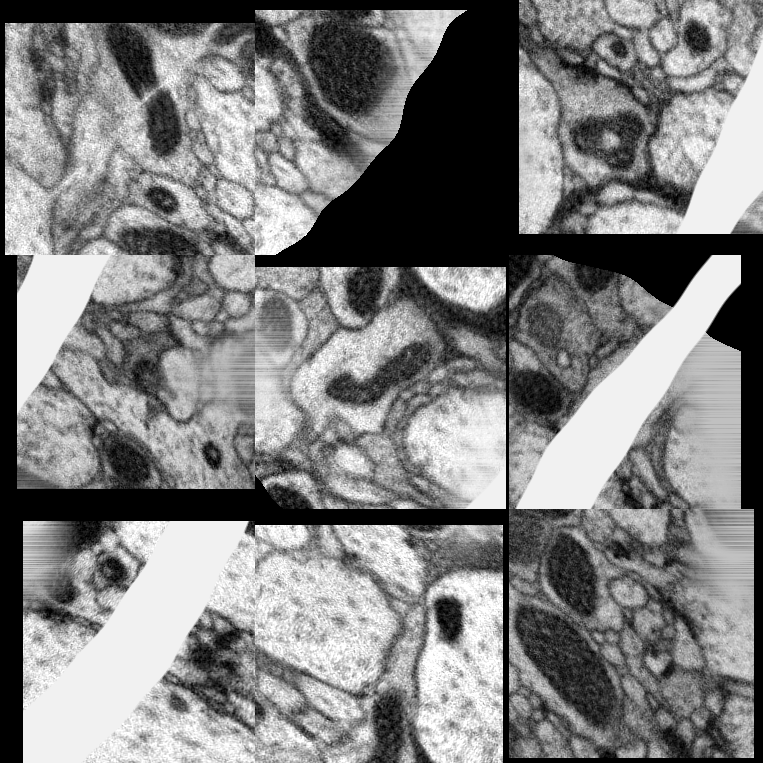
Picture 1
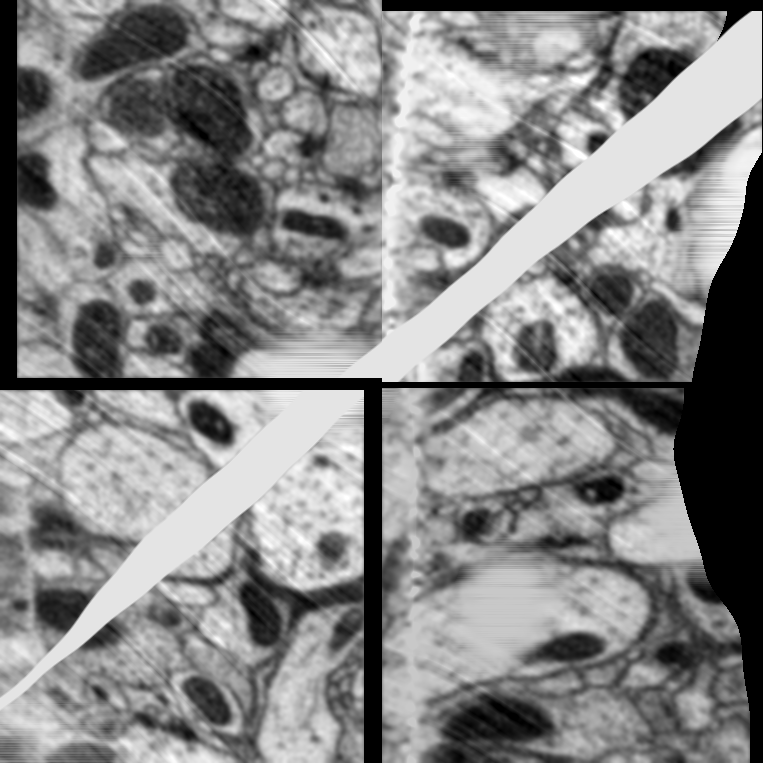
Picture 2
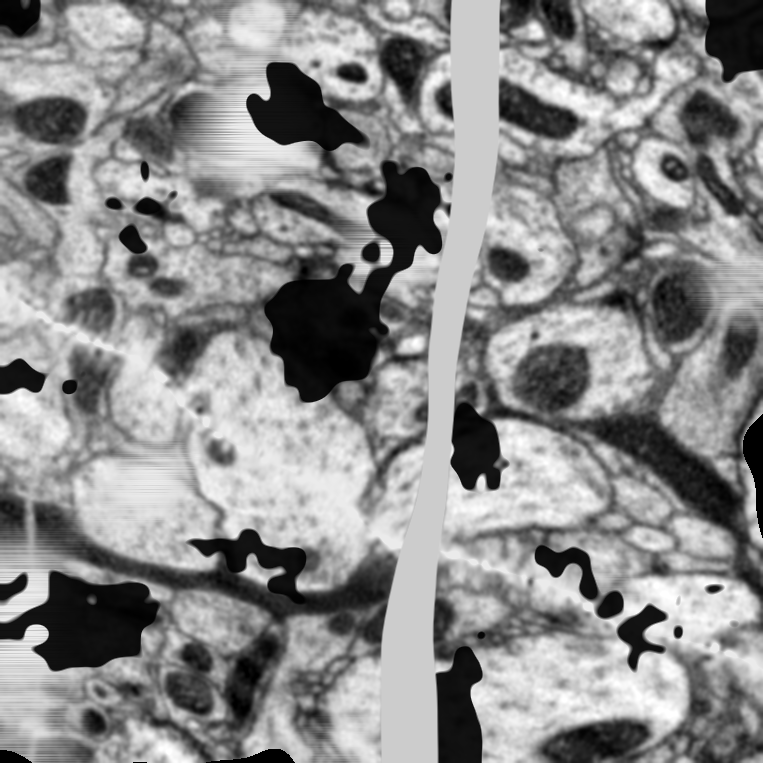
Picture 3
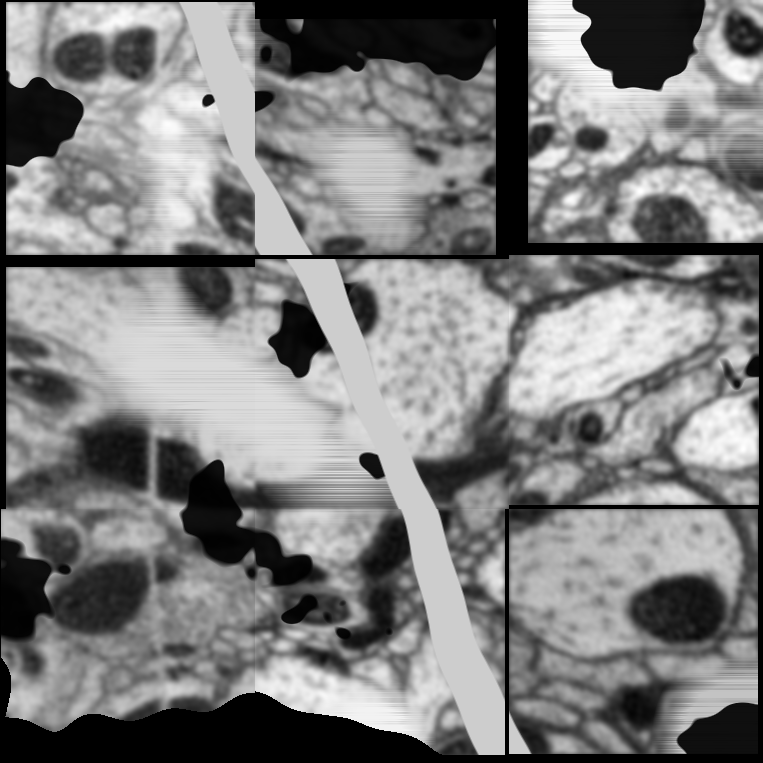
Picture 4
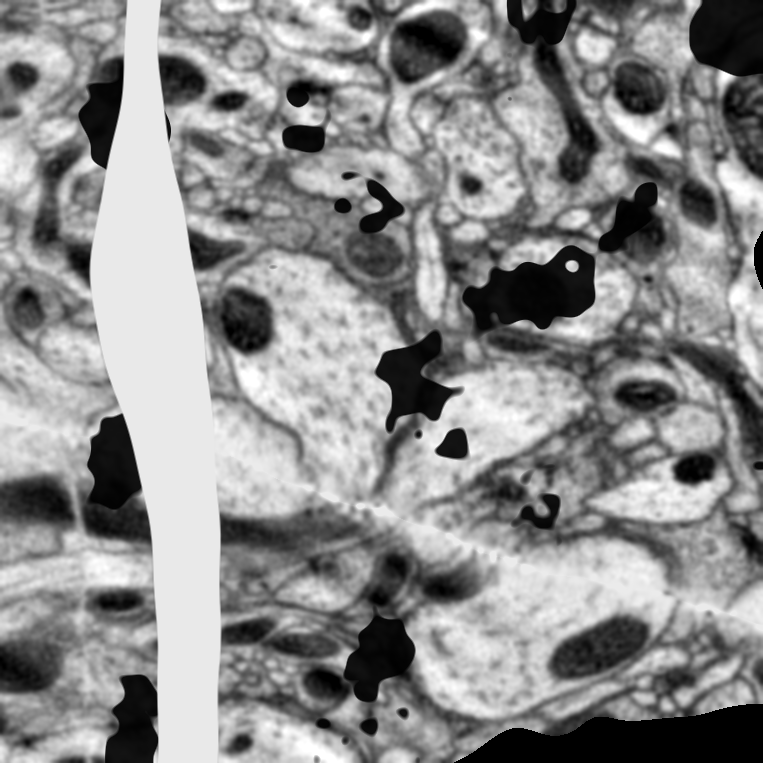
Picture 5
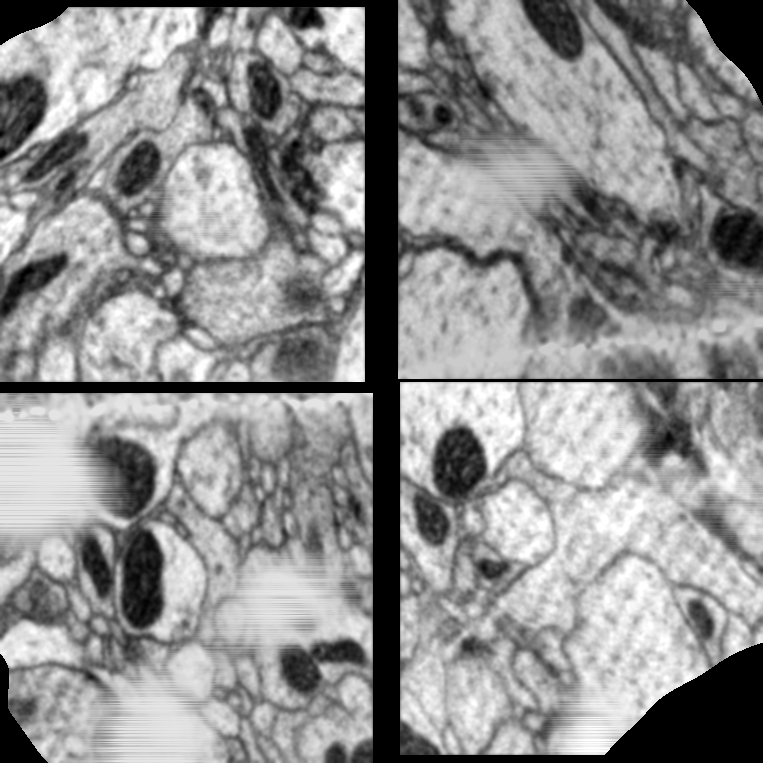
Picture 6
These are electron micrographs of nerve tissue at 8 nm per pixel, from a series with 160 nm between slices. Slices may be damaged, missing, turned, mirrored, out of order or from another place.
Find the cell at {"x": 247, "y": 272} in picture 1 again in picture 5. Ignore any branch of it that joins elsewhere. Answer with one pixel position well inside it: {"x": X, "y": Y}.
{"x": 595, "y": 47}

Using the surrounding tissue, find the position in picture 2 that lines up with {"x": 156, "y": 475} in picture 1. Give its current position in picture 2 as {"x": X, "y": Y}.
{"x": 637, "y": 286}

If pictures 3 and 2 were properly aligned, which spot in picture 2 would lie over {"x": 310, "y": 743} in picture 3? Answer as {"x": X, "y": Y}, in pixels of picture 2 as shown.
{"x": 329, "y": 729}

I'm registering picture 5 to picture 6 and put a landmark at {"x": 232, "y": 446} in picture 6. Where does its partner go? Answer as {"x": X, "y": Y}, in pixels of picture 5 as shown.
{"x": 358, "y": 139}

